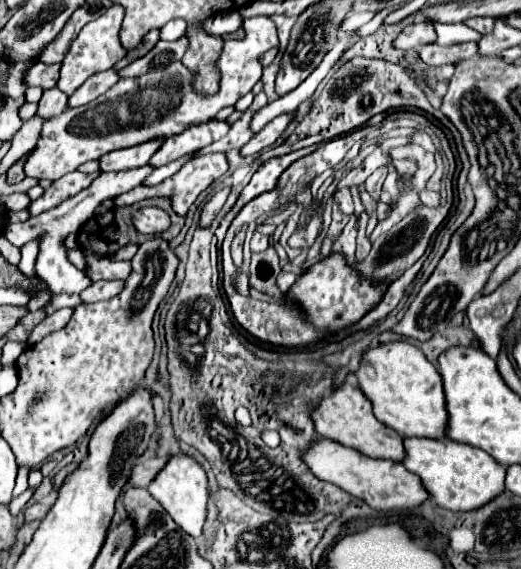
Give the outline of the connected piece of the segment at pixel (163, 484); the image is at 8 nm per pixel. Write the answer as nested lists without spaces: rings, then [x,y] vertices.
[[[185,453],[173,455],[167,465],[155,475],[155,479],[149,483],[149,493],[169,511],[173,521],[189,535],[199,537],[203,531],[205,515],[207,515],[207,501],[209,501],[209,491],[207,491],[207,475],[203,467]]]

